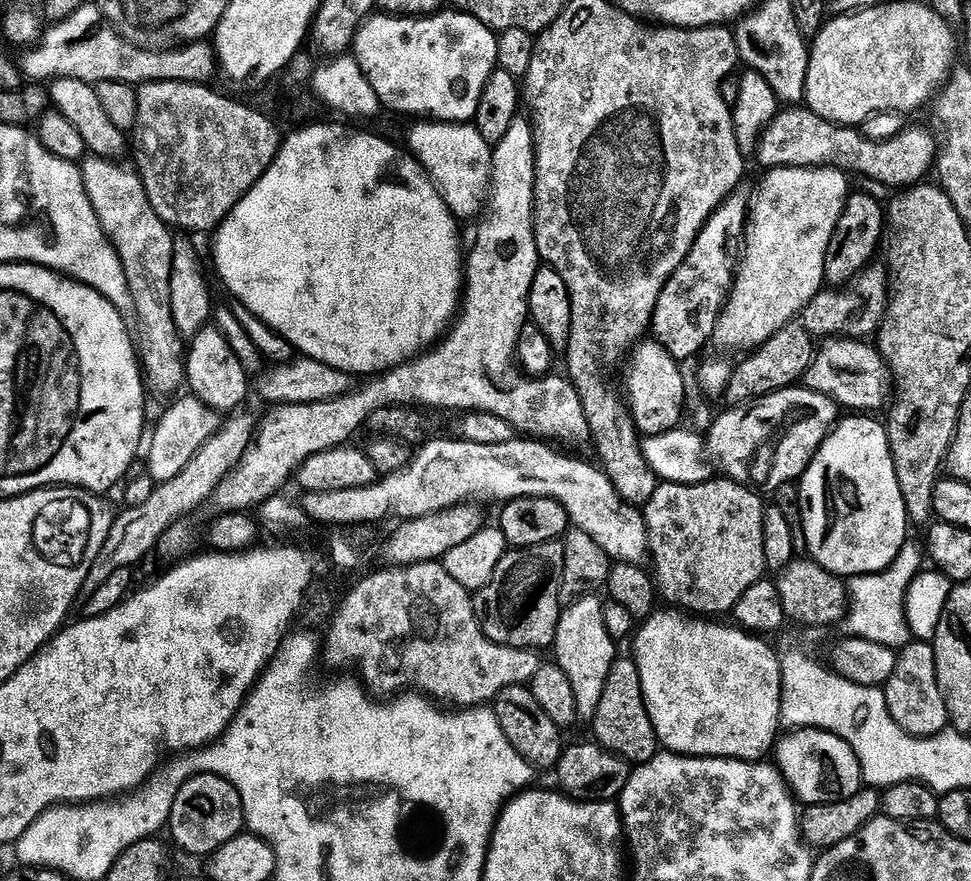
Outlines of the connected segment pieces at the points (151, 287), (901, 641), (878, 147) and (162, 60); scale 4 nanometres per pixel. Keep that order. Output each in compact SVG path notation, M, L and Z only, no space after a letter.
M89 155L82 164L86 194L100 216L104 232L124 263L126 278L136 303L135 315L140 316L140 324L144 327L143 351L151 353L154 369L167 372L175 370L179 365L179 352L186 346L185 337L180 335L178 326L174 324L170 302L170 278L176 240L162 218L158 218L154 206L150 206L150 198L139 171L120 163L124 162L117 162L107 156Z
M909 542L904 545L899 558L884 572L851 577L847 581L850 593L848 615L842 624L842 628L849 632L848 636L885 644L888 648L903 649L913 639L904 603L908 597L908 587L920 575L925 567L923 564L924 556L920 553L919 546L915 542Z
M807 106L785 107L773 120L768 123L766 130L760 135L760 142L754 149L754 155L760 159L764 170L774 168L826 168L837 166L840 168L857 168L864 176L877 180L880 184L889 184L892 188L908 190L919 185L920 180L928 171L933 171L938 160L938 140L931 136L924 128L905 127L896 137L888 140L873 140L862 134L861 129L846 124L835 124L826 118L822 118Z
M86 2L74 14L48 27L43 29L39 41L18 60L25 77L32 82L78 78L93 86L102 82L126 82L139 86L159 80L208 84L211 76L218 72L216 50L211 43L193 42L166 52L139 48L129 40L123 40L116 29L102 19L100 7L94 2Z

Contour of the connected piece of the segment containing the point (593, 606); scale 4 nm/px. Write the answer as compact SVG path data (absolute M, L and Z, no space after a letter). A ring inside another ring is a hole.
M585 594L575 601L572 609L565 611L560 618L554 653L555 663L570 678L574 686L574 694L581 701L595 706L604 693L604 684L610 678L610 670L618 659L617 641L608 629L606 605L596 594Z

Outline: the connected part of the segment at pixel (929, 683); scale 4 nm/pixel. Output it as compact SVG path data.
M912 642L903 649L896 672L883 689L889 710L902 730L916 737L931 737L949 727L948 699L940 688L936 650L928 642Z

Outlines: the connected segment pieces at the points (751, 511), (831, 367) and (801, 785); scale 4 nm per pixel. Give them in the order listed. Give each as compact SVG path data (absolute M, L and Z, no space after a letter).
M709 478L701 484L661 483L652 501L643 509L644 521L648 523L648 547L659 599L665 605L704 618L719 617L719 612L731 613L742 594L765 579L764 568L769 567L764 541L766 504L760 501L763 500L761 493L727 478L716 479Z
M836 338L825 344L828 345L812 361L803 383L818 394L826 394L835 400L841 409L852 408L848 410L856 414L876 414L887 402L894 385L889 361L860 338Z
M801 728L781 735L774 749L774 760L786 773L787 779L794 785L795 791L799 793L802 800L804 795L805 805L837 804L840 800L854 798L862 791L860 760L855 750L842 737L822 728Z

